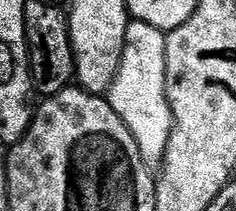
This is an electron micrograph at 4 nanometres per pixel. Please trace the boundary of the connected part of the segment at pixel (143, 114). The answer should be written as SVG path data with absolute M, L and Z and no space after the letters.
M129 20L122 63L106 99L114 107L122 123L134 135L138 151L149 167L164 164L166 147L172 134L172 108L166 91L166 33L150 23Z

